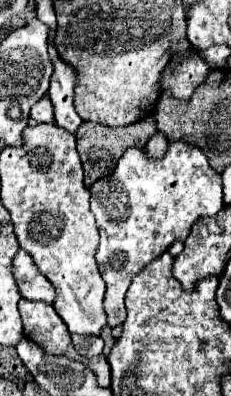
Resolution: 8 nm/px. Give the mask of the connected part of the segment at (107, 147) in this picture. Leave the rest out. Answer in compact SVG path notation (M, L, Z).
M145 117L137 123L131 123L131 125L125 125L125 127L105 127L105 125L95 125L95 123L83 123L75 137L77 137L77 153L81 157L81 163L83 163L83 171L85 171L85 185L93 185L97 179L113 173L115 165L117 165L117 159L121 157L121 153L131 147L131 145L137 145L137 147L145 147L147 141L157 133L157 121L155 117Z

